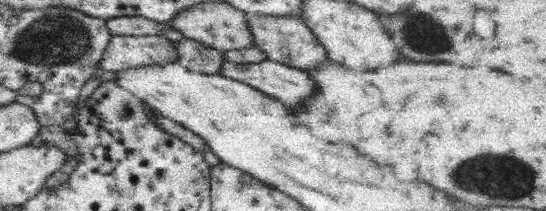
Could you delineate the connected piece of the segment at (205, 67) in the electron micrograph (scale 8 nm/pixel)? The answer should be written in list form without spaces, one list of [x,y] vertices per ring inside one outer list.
[[[188,38],[178,41],[178,51],[181,57],[179,62],[190,71],[222,75],[226,61],[224,51]]]

